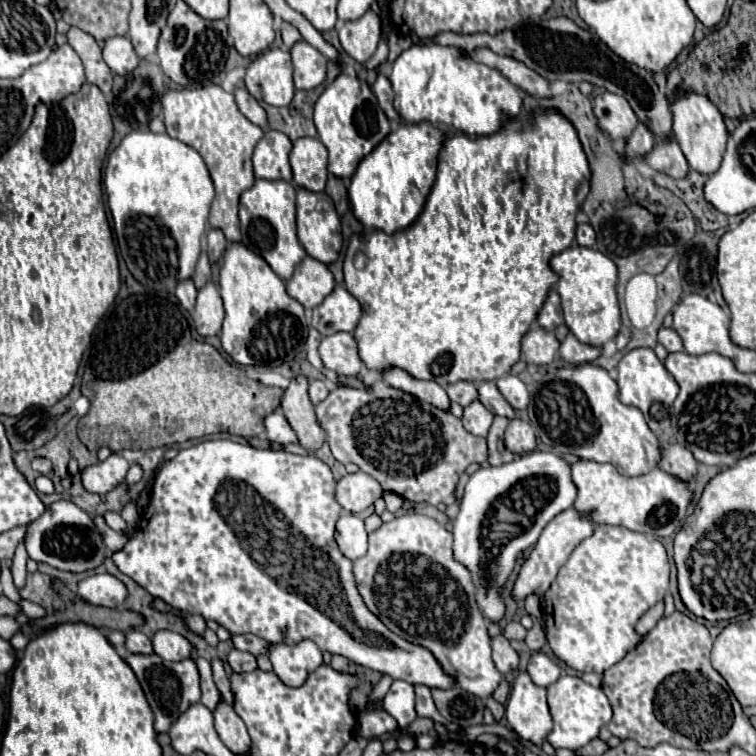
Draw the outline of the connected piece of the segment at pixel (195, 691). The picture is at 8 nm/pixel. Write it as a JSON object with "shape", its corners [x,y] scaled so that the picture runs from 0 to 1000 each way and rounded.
{"shape":[[[171,866],[171,869],[165,869],[165,874],[173,880],[173,885],[179,888],[181,898],[192,914],[197,935],[202,938],[202,946],[205,946],[208,970],[221,970],[224,962],[237,951],[237,946],[242,940],[247,940],[247,935],[253,935],[255,930],[263,930],[263,925],[266,925],[263,888],[261,888],[255,872],[226,877],[208,866]]]}

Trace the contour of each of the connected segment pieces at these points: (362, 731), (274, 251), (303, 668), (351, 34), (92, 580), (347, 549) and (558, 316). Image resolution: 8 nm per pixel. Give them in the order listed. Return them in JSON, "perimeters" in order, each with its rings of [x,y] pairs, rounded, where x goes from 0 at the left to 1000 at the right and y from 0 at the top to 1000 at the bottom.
{"perimeters":[[[[507,939],[479,940],[474,948],[474,971],[481,976],[501,975],[526,963],[524,952]]],[[[340,237],[332,250],[327,250],[319,258],[319,271],[316,271],[316,290],[319,290],[319,321],[337,335],[343,335],[358,356],[372,366],[382,369],[388,364],[388,356],[398,343],[406,337],[401,324],[393,316],[390,306],[390,250],[380,239],[353,239],[353,237]]],[[[401,845],[388,853],[377,848],[358,851],[353,866],[361,877],[361,888],[382,909],[401,906],[403,896],[427,877],[425,858],[409,845]]],[[[488,12],[470,28],[456,28],[448,36],[448,52],[459,73],[464,73],[475,83],[485,83],[499,65],[504,49],[504,28],[501,17]]],[[[134,758],[110,766],[104,771],[104,787],[120,800],[157,803],[168,792],[168,776],[155,763]]],[[[454,679],[443,697],[443,716],[451,731],[470,742],[485,731],[485,702],[480,687],[467,679]]],[[[734,382],[726,385],[726,390],[724,390],[724,396],[721,396],[718,406],[716,406],[716,411],[710,414],[710,427],[713,427],[713,433],[726,435],[726,438],[731,438],[737,430],[745,427],[742,398],[739,398],[739,390],[737,390]]]]}

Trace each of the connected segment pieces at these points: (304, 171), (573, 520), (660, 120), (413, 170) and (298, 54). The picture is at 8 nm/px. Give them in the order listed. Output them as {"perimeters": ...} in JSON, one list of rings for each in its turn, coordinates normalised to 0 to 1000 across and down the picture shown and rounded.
{"perimeters":[[[[398,181],[388,189],[385,200],[388,239],[409,253],[427,253],[435,226],[433,226],[433,197],[417,181]]],[[[750,673],[750,676],[742,676],[737,684],[731,684],[724,697],[716,702],[716,710],[713,716],[708,718],[705,729],[700,731],[700,737],[692,742],[687,758],[684,758],[684,766],[679,771],[679,792],[681,795],[689,795],[694,792],[697,787],[708,784],[713,790],[721,787],[721,782],[726,779],[726,774],[734,769],[739,753],[747,747],[747,742],[753,739],[755,729],[774,713],[784,705],[784,692],[782,689],[774,689],[761,673]]],[[[737,22],[737,25],[700,25],[679,38],[663,41],[657,46],[647,44],[628,44],[628,46],[607,46],[607,44],[578,44],[570,49],[570,57],[581,60],[599,60],[615,70],[623,70],[628,62],[647,62],[655,70],[681,75],[684,81],[694,83],[700,91],[713,97],[716,102],[724,104],[745,104],[753,110],[769,110],[779,107],[782,112],[798,115],[803,120],[811,120],[821,128],[827,128],[840,147],[843,157],[866,179],[877,181],[880,187],[888,184],[890,179],[890,152],[885,147],[885,136],[880,126],[872,120],[869,110],[864,107],[864,99],[843,86],[832,86],[821,81],[795,52],[790,52],[782,41],[771,41],[763,36],[755,25],[750,22]]],[[[565,160],[530,163],[525,173],[515,176],[488,205],[478,210],[478,218],[462,237],[459,255],[470,290],[485,303],[501,303],[509,308],[541,300],[554,287],[573,247],[578,205],[586,184],[589,176]]],[[[396,54],[385,62],[388,75],[388,107],[390,118],[417,118],[430,107],[433,97],[433,75],[414,65],[409,57]]]]}

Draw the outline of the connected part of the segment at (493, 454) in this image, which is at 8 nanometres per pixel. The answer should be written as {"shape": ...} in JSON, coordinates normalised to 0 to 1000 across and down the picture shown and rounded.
{"shape":[[[655,549],[652,562],[649,562],[649,567],[647,567],[644,583],[647,583],[647,612],[649,612],[649,615],[673,612],[673,610],[679,610],[679,604],[681,604],[681,602],[668,591],[668,586],[665,586],[665,573],[668,573],[671,560],[673,560],[671,552]]]}

